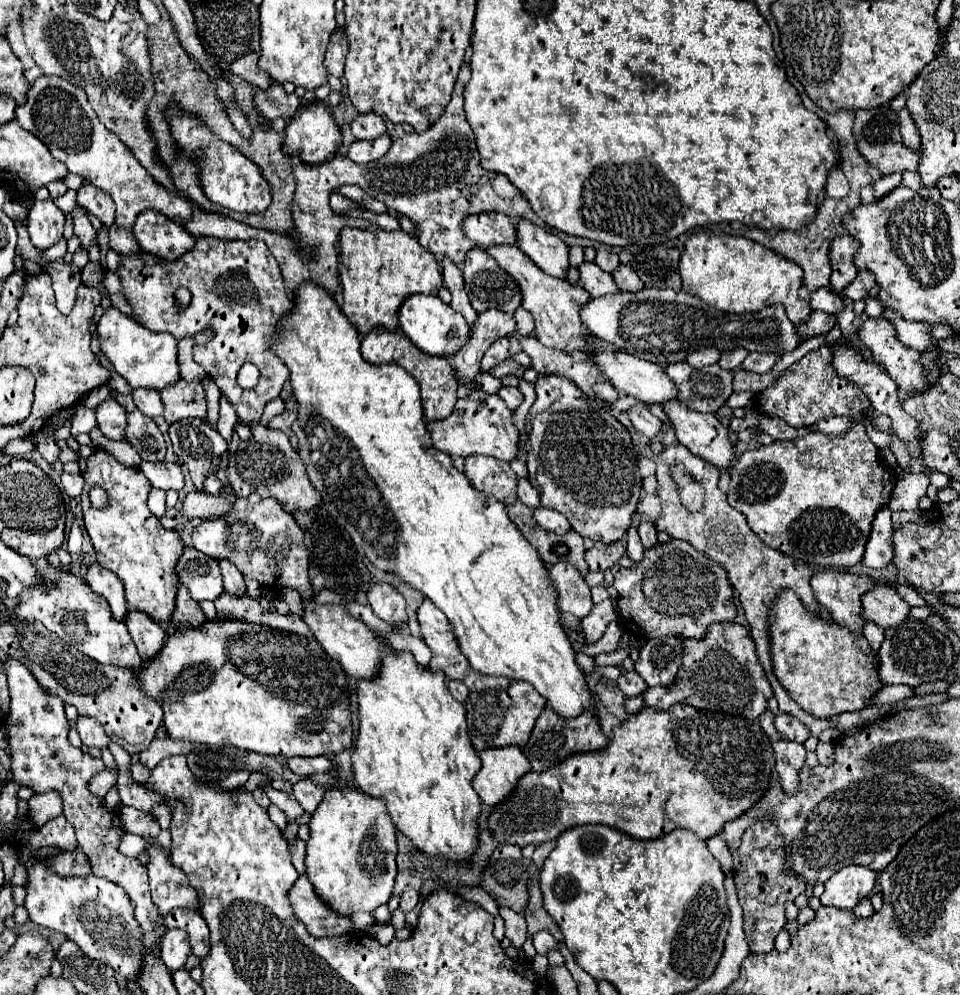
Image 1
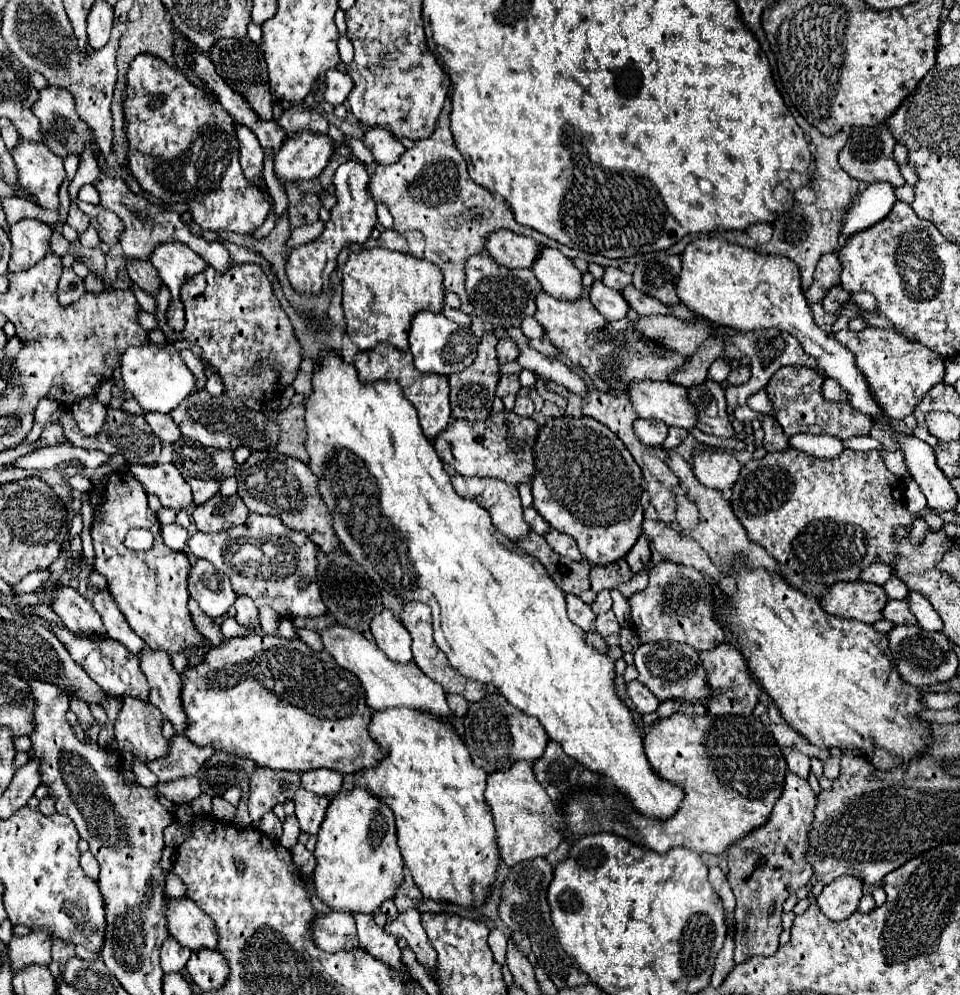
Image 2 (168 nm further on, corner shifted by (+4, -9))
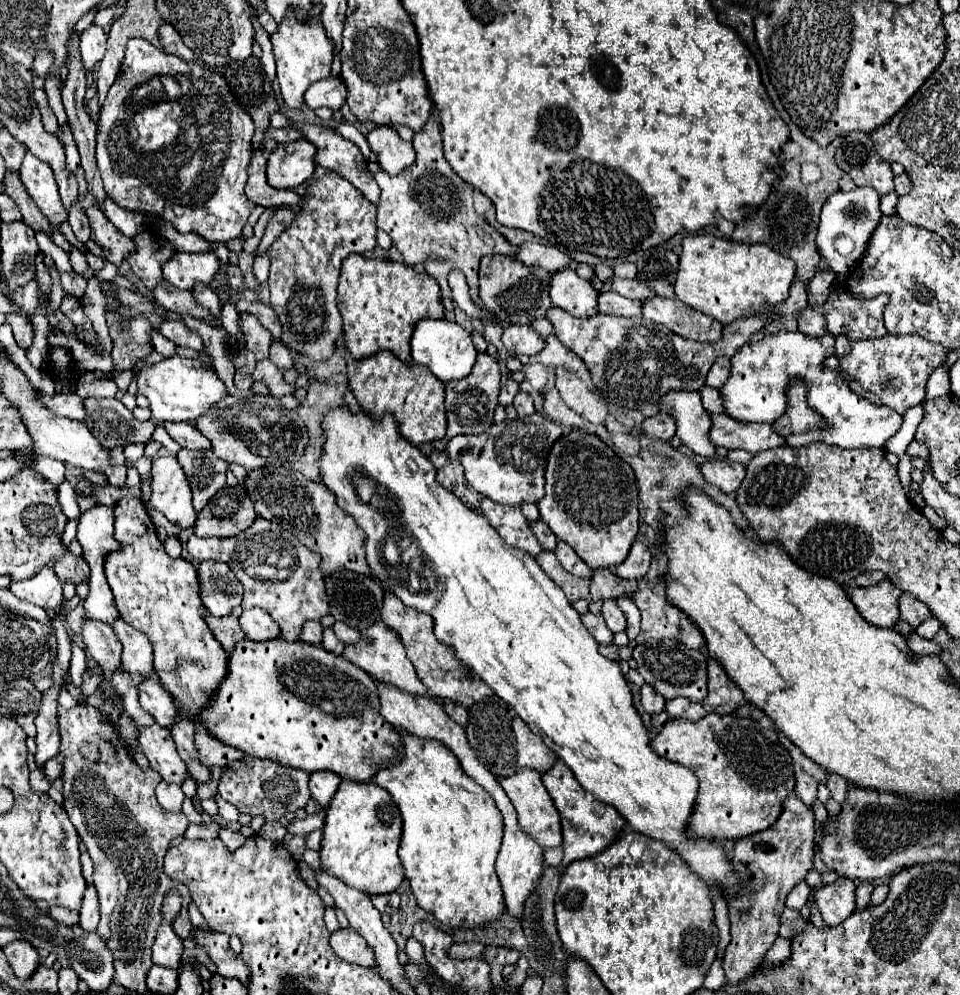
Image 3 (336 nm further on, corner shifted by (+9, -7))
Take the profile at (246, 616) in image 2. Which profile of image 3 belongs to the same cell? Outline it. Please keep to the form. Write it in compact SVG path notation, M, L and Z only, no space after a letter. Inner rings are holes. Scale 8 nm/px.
M262 608L244 610L242 616L238 618L238 622L240 622L246 638L250 638L250 640L262 642L262 640L272 640L272 638L280 636L278 624Z

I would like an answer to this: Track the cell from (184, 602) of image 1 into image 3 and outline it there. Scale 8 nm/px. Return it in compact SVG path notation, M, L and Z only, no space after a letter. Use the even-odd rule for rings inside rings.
M206 612L206 614L204 614L204 620L206 620L208 628L212 630L214 638L222 644L222 648L224 648L226 652L232 652L232 650L234 650L234 644L236 644L236 632L238 632L238 642L240 642L242 638L246 638L244 632L240 630L240 624L238 624L236 616L216 618L216 616L212 616L210 612Z

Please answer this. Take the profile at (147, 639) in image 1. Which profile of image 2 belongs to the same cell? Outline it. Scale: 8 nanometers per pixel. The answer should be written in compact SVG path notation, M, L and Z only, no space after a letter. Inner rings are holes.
M145 648L141 656L141 670L149 680L151 704L169 718L175 734L183 734L187 728L187 714L181 704L181 676L175 674L171 658L165 652L151 652L151 648Z

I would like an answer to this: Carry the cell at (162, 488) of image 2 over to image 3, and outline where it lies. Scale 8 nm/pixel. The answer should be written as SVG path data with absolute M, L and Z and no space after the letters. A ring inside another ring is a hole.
M174 456L152 462L152 506L182 528L194 526L196 510L186 476Z

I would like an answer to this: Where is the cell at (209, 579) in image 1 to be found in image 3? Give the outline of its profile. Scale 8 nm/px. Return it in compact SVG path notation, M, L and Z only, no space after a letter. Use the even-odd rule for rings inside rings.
M204 560L198 566L198 584L200 584L200 600L206 610L214 616L228 616L234 606L242 600L242 584L234 576L234 572L214 560Z

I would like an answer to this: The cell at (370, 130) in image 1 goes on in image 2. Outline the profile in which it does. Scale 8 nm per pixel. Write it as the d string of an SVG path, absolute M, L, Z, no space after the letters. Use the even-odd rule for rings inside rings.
M379 126L371 128L363 136L363 144L373 152L379 164L395 164L405 152L405 146L401 144L401 140L397 136L391 136L389 130Z

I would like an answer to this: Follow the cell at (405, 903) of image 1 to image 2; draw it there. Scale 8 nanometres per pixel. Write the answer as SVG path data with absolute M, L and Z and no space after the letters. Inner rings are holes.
M409 908L407 912L399 914L391 924L385 926L387 932L401 936L407 940L409 948L415 952L417 962L429 972L435 974L437 968L437 952L433 950L423 926L421 926L421 914L413 908Z

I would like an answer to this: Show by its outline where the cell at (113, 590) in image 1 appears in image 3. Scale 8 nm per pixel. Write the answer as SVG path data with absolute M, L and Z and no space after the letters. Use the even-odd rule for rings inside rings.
M122 618L112 622L112 630L122 642L122 668L126 672L138 672L148 678L154 672L150 640L140 630L134 630L130 624L122 622Z

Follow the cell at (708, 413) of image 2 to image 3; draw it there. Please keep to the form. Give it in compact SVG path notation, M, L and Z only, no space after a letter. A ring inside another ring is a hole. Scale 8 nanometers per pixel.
M710 414L710 420L710 440L714 446L724 446L728 450L742 448L750 454L758 454L784 444L784 438L778 436L770 424L734 422L734 418L726 414Z

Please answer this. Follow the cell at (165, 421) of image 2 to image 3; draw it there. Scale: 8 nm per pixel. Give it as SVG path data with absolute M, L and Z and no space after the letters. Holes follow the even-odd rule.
M164 422L164 428L172 436L172 440L176 440L182 448L188 448L188 450L210 448L208 438L198 434L198 430L188 422Z

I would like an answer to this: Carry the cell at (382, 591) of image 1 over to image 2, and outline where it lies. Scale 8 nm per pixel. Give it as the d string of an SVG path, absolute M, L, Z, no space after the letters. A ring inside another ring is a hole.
M383 610L379 616L375 616L375 620L371 620L371 634L375 638L377 648L383 650L389 660L401 664L413 660L411 636L391 610Z

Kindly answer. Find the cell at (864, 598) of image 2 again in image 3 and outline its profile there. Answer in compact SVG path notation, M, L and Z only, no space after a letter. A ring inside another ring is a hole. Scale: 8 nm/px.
M882 580L870 588L846 588L848 598L858 608L862 618L874 626L890 628L898 620L898 598L902 590L896 588L890 580Z

